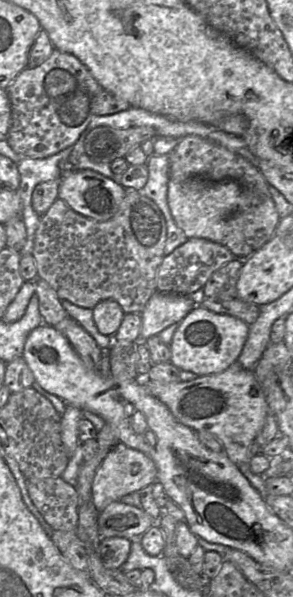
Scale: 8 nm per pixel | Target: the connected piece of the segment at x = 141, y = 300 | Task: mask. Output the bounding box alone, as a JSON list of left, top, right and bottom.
[32,188,167,313]

